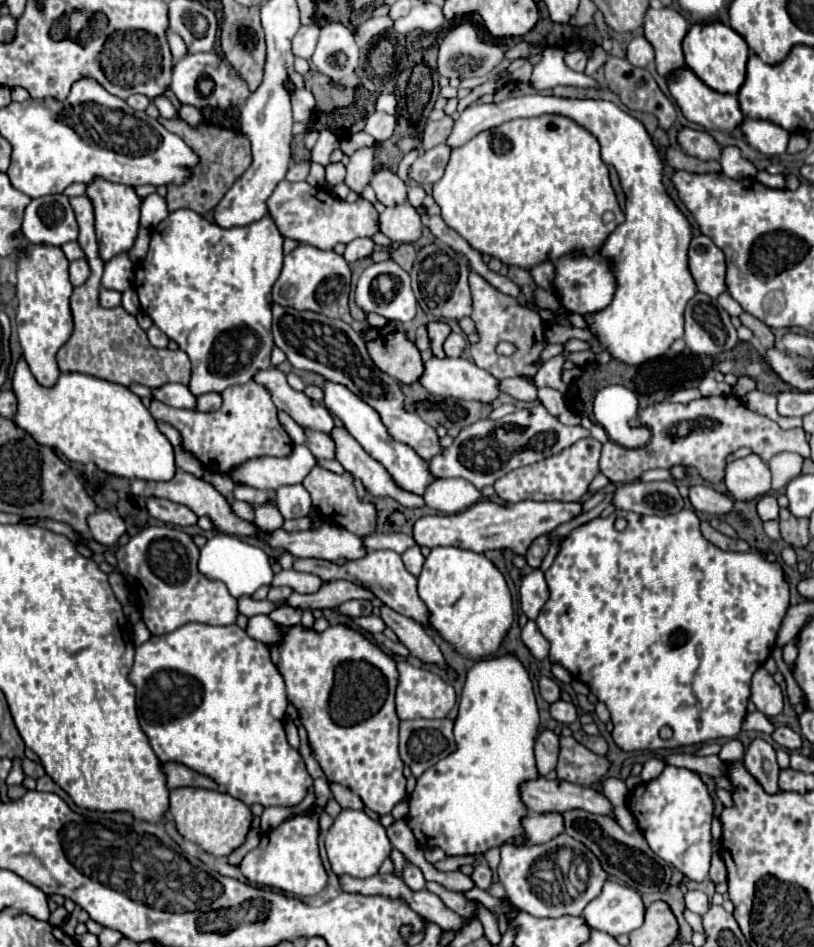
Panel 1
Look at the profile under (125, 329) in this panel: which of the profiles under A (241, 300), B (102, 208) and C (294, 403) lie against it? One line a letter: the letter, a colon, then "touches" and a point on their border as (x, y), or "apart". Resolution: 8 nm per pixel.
A: touches (190, 363)
B: touches (94, 228)
C: apart

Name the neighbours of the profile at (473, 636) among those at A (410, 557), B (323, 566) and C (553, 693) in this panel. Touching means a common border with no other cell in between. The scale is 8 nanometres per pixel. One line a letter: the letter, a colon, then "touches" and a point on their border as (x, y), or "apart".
A: touches (422, 567)
B: touches (422, 601)
C: apart

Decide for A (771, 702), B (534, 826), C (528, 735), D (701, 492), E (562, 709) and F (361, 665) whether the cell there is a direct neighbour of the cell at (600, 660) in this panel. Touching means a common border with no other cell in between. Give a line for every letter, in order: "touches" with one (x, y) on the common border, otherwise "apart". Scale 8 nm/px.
A: touches (750, 681)
B: apart
C: apart
D: touches (694, 510)
E: apart
F: apart

